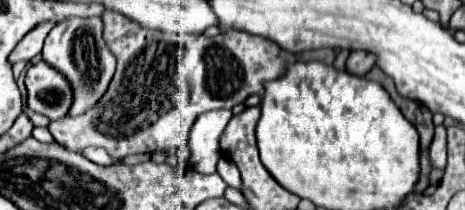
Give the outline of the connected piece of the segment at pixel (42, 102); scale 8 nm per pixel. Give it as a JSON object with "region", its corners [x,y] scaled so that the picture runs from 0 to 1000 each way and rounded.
{"region":[[[84,290],[67,310],[54,367],[58,510],[114,567],[131,567],[148,538],[157,490],[157,424],[135,348],[105,300]]]}

